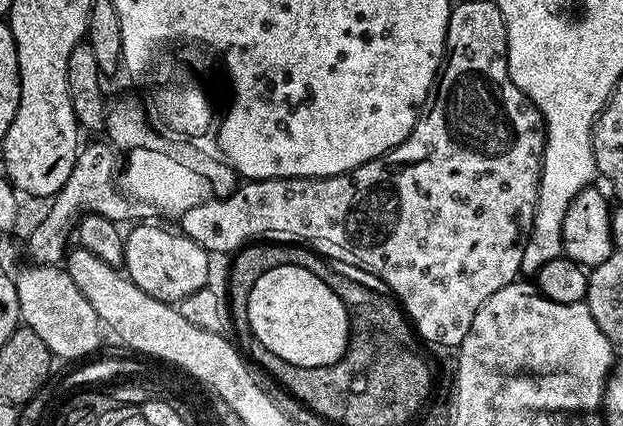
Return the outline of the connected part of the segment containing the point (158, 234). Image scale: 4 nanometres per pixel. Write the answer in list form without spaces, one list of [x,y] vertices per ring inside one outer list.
[[[144,223],[127,232],[122,267],[142,293],[150,293],[150,297],[163,303],[178,305],[190,297],[190,293],[198,293],[198,289],[207,286],[208,254],[189,235],[179,230],[167,231],[164,227],[151,227]]]

